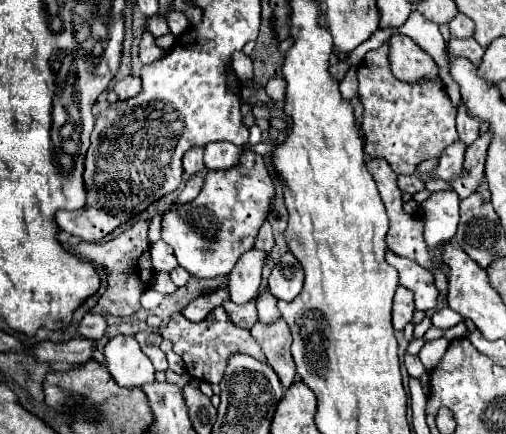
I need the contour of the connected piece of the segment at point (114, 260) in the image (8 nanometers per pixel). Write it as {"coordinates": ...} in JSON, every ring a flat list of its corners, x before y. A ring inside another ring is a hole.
{"coordinates":[[138,220,124,232,120,232,116,238,106,242,82,242,74,246,76,254,84,260,96,262,98,266,104,266,108,274,108,288,106,294,100,298,96,308,92,308,94,314,100,316,118,316,126,318,140,310,140,296,150,286,154,278,154,266,150,260,150,240,148,240,148,220]]}

